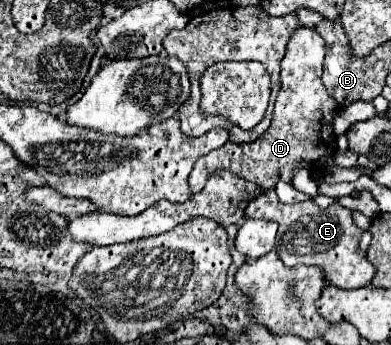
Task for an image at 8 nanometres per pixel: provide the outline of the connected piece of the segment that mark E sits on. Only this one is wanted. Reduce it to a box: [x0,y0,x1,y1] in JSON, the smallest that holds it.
[244,191,374,289]

